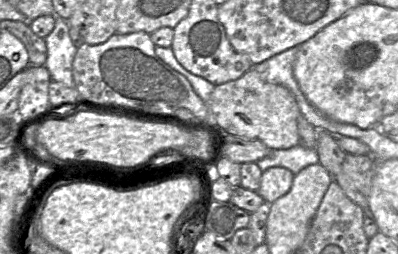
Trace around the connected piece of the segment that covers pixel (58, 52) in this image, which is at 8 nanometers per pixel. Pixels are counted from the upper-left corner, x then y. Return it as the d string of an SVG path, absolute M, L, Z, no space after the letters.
M56 17L54 29L44 41L47 48L44 67L48 70L51 81L74 88L72 63L77 48L71 42L67 21Z

